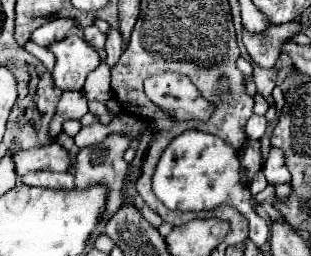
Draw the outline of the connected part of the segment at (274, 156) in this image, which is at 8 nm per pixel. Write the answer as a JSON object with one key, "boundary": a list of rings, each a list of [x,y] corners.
{"boundary":[[[271,148],[269,156],[267,156],[265,166],[263,166],[263,172],[265,172],[265,176],[271,176],[271,182],[273,182],[273,184],[289,182],[289,180],[291,180],[289,170],[285,168],[285,162],[283,162],[283,156],[281,156],[281,150],[275,150],[275,148]]]}

